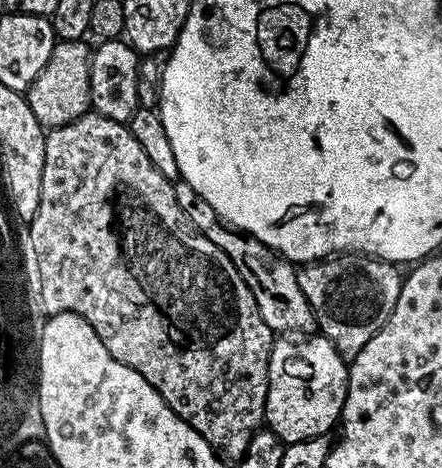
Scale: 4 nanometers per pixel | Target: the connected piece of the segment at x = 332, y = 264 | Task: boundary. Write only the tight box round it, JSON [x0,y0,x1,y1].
[297,255,403,361]

